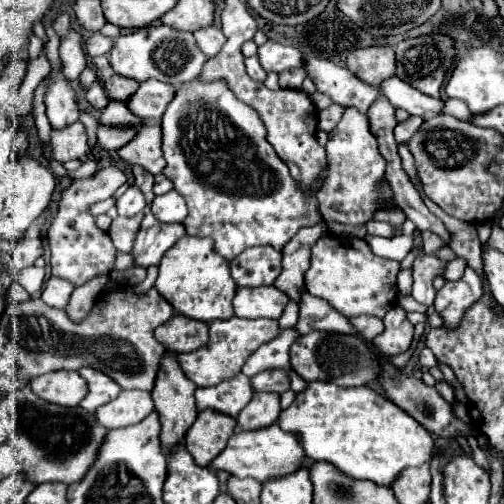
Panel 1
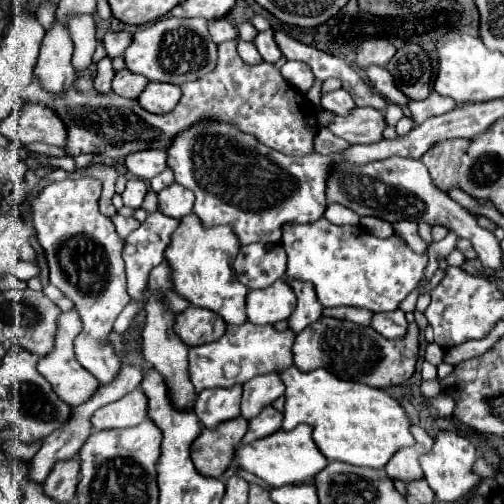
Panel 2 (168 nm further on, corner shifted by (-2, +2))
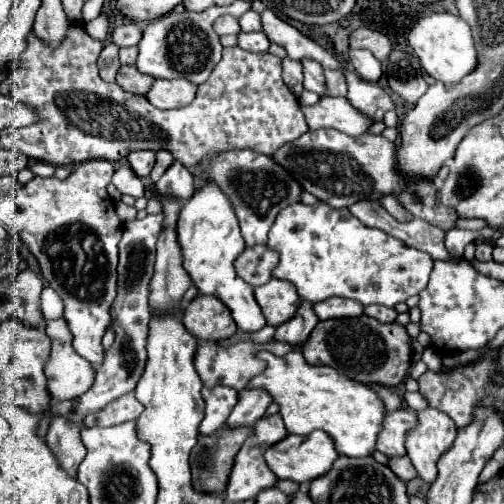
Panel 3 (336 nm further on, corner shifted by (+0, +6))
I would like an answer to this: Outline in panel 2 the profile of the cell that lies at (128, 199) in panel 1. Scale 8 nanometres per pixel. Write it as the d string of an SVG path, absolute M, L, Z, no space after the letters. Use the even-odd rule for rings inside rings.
M139 178L127 180L127 188L121 194L123 196L123 204L129 206L129 208L141 208L145 194L147 194L147 184L143 180L139 180Z

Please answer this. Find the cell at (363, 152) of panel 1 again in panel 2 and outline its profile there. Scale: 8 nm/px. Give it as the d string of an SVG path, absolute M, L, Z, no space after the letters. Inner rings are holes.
M341 88L341 90L335 90L335 92L323 94L323 96L321 96L321 106L323 106L325 110L335 112L337 116L349 116L351 110L355 108L355 102L353 102L351 94Z

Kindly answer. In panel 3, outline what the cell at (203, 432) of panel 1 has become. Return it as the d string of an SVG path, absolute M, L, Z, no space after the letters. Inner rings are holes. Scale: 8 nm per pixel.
M221 428L211 436L199 436L197 446L191 452L191 474L193 474L193 488L203 494L217 494L221 496L229 482L229 472L233 468L235 456L241 450L241 444L253 434L251 428Z

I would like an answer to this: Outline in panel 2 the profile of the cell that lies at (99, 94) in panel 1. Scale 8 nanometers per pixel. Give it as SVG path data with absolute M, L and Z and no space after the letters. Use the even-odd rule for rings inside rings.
M105 56L105 58L97 64L97 76L95 76L95 80L93 80L97 92L103 92L103 94L111 92L111 80L113 80L113 76L115 76L115 72L113 72L113 68L111 68L111 58Z

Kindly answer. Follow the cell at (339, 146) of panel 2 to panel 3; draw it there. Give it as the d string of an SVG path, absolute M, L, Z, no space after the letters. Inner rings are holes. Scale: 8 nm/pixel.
M315 130L305 132L305 136L277 148L271 154L273 162L281 164L303 190L311 192L315 198L333 204L333 208L347 208L357 200L379 200L383 192L395 194L405 210L409 210L415 218L421 218L441 230L451 230L455 226L455 212L439 206L435 202L437 188L429 180L419 182L403 182L401 176L393 170L395 166L395 144L385 140L383 136L361 134L351 138L341 134L339 130Z

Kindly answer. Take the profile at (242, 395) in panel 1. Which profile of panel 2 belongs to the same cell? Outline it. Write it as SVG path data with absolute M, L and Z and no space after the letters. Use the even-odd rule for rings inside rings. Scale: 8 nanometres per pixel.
M233 384L231 388L207 388L197 394L193 412L205 428L215 428L219 422L241 414L241 394L241 384Z

